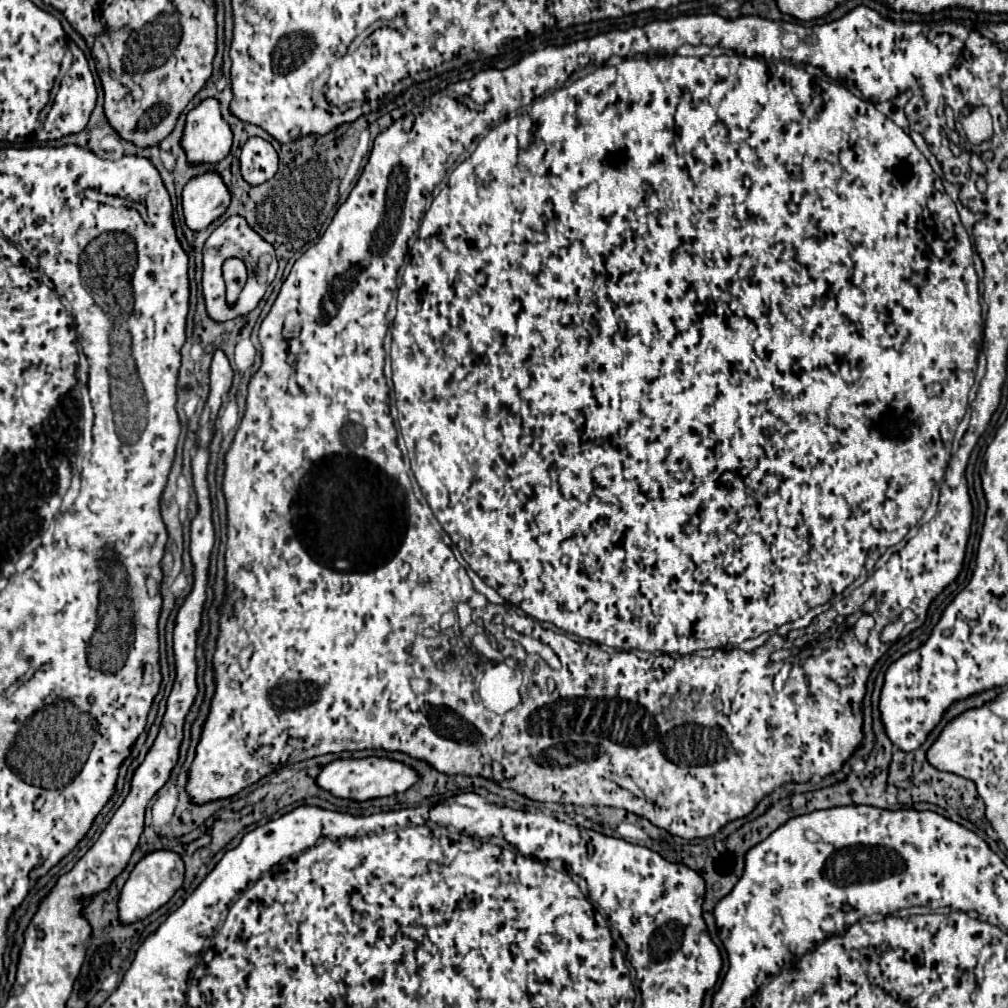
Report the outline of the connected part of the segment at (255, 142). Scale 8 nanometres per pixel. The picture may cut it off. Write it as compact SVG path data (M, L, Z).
M250 138L240 154L240 172L242 178L252 184L268 182L278 170L278 154L270 142L262 138Z

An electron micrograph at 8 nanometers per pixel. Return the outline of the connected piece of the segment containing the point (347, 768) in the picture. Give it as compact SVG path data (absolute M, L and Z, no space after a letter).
M362 758L362 760L334 760L328 762L320 774L316 776L316 784L326 790L332 792L336 798L348 798L348 800L356 800L356 802L364 802L364 800L374 800L374 798L384 798L384 796L392 796L398 792L408 790L414 782L418 780L416 772L408 766L404 766L402 762L390 760L390 758Z

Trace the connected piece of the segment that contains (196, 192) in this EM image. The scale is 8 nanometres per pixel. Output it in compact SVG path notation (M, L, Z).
M216 172L192 178L182 190L184 222L194 232L208 228L226 212L228 204L230 194L226 194L226 186L222 186L222 178Z

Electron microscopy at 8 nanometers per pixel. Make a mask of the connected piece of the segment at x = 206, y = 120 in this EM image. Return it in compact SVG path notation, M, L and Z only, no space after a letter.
M206 98L188 112L180 144L190 164L216 164L226 158L232 146L232 132L220 116L218 100Z

